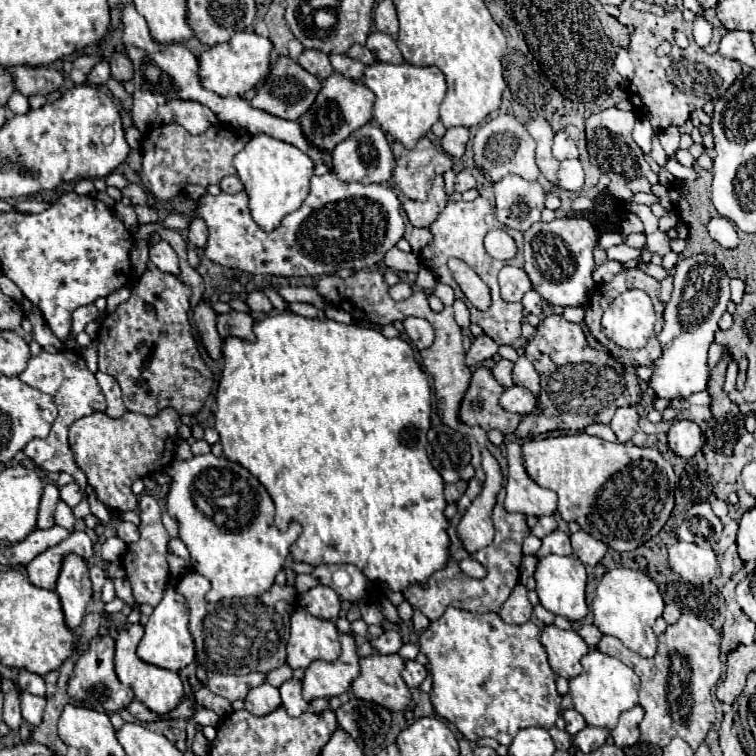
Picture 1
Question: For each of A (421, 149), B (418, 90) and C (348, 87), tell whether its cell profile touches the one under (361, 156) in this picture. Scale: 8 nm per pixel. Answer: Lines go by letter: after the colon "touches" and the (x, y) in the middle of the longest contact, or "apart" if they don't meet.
A: touches (394, 161)
B: touches (379, 126)
C: touches (351, 133)

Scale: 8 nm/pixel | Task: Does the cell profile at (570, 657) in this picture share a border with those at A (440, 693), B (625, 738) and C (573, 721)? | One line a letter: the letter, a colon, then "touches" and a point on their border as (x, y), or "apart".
A: touches (546, 655)
B: apart
C: apart

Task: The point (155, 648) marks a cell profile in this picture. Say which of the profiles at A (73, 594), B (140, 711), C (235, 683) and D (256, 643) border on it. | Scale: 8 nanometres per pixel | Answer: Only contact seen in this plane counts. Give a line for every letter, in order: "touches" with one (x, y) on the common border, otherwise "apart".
A: apart
B: apart
C: apart
D: touches (188, 619)

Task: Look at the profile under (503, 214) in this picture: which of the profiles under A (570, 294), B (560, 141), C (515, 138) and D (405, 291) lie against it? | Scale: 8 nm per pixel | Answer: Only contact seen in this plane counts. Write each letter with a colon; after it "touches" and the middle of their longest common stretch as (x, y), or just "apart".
A: touches (531, 226)
B: apart
C: touches (518, 175)
D: apart

